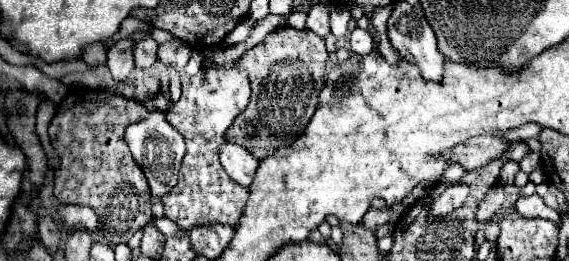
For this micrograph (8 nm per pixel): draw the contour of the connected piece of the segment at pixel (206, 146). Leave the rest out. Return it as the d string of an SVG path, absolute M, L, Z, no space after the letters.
M176 38L159 45L158 58L165 66L173 66L180 74L183 95L165 111L165 117L167 123L173 125L187 143L187 155L179 171L179 183L171 189L171 193L161 197L165 215L185 231L205 223L237 225L245 209L245 201L249 199L249 189L227 177L219 165L219 147L225 143L223 135L227 127L249 103L249 77L245 71L237 69L201 69L197 75L187 77L184 68L190 58L190 47Z

